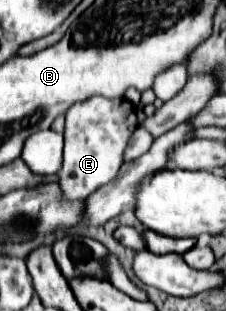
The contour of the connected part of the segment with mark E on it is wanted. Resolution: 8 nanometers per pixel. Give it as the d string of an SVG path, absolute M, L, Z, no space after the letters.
M90 97L86 101L80 101L72 105L66 113L66 131L64 131L64 165L58 173L58 183L62 187L62 195L66 199L86 199L102 187L104 183L110 183L116 175L118 169L124 163L124 149L132 137L132 133L138 127L138 117L136 109L128 99L106 99L106 97Z

